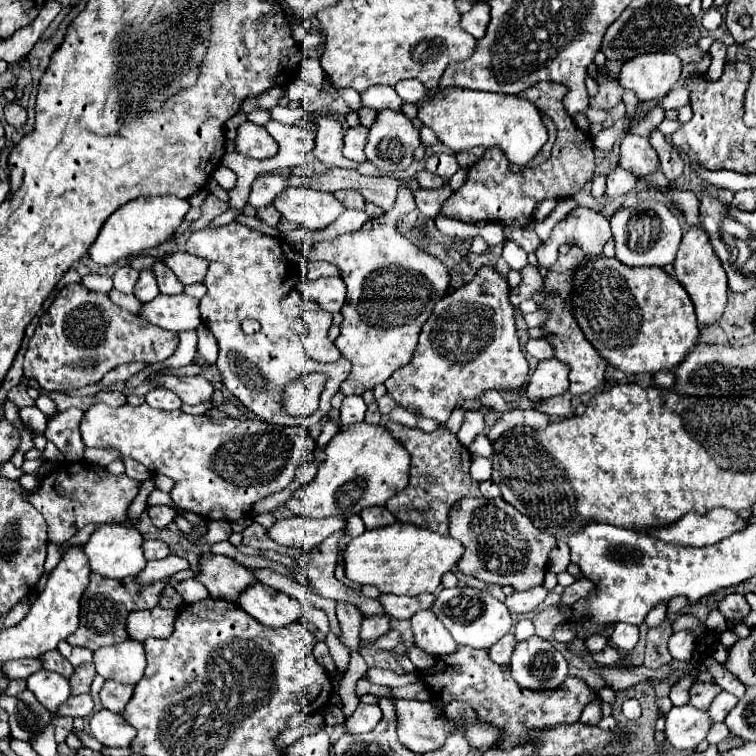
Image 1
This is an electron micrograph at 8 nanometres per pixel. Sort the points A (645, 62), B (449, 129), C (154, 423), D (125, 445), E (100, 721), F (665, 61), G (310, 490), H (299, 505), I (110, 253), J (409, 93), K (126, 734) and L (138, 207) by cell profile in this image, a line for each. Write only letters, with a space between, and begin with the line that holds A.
A F
B
C D
E K
G H
I L
J

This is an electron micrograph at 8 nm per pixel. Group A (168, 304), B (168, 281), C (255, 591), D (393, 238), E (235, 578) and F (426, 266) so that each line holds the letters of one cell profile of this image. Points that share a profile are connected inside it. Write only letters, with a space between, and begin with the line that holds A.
A
B
C
D F
E

